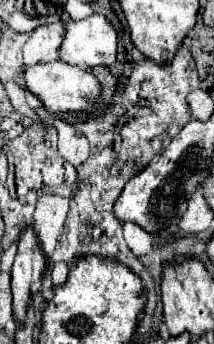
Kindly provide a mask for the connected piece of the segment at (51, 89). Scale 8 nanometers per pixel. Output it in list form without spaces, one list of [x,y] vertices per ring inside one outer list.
[[[52,61],[52,63],[40,63],[24,69],[24,81],[26,87],[42,99],[44,107],[50,113],[76,113],[76,111],[86,111],[90,105],[98,103],[102,95],[102,83],[96,79],[92,71],[74,67],[70,63],[62,61]]]

